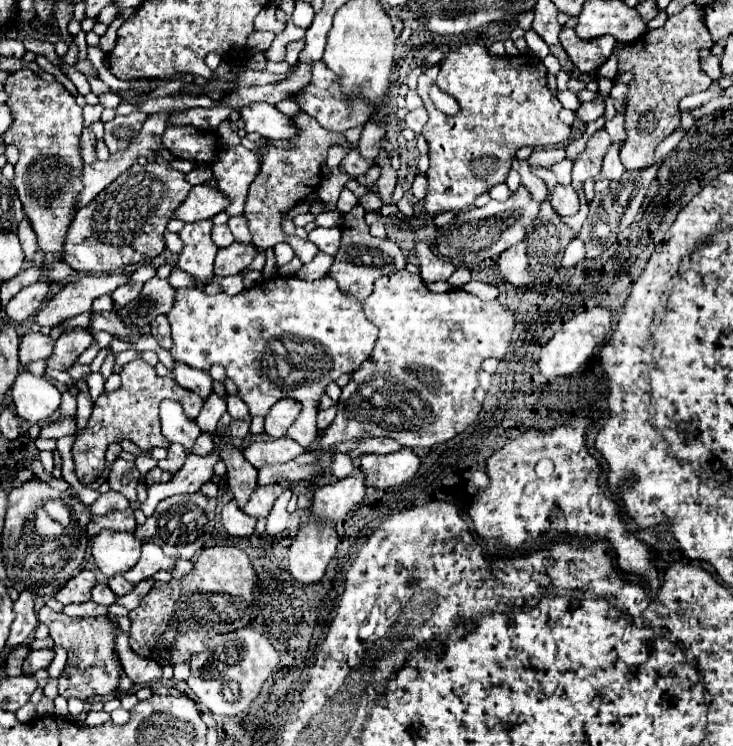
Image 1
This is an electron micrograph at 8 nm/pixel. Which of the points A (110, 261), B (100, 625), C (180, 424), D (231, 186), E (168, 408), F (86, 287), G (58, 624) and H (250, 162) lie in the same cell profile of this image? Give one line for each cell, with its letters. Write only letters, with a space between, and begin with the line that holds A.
A
B G
C E
D H
F

